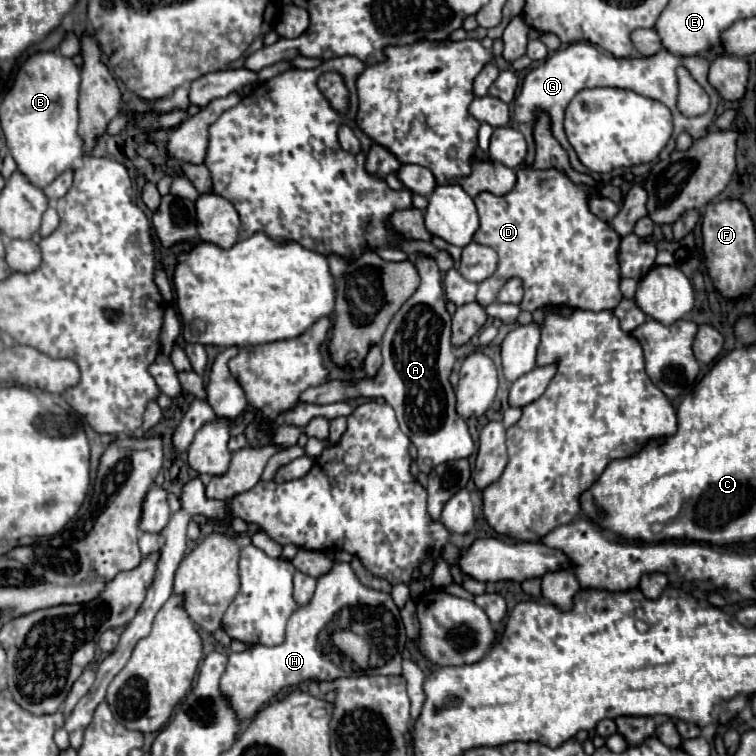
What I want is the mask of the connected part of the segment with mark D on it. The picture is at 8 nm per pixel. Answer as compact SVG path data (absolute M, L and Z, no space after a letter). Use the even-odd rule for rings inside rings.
M520 168L516 170L516 186L508 194L494 196L490 192L482 192L474 198L480 214L480 228L474 234L474 242L492 246L500 256L498 268L490 278L506 280L506 276L514 276L524 282L522 310L534 312L544 306L572 306L580 310L600 312L614 310L614 306L618 306L618 302L622 300L618 270L618 248L622 238L608 222L602 222L590 212L590 192L590 186L570 182L570 178L562 174L562 170Z

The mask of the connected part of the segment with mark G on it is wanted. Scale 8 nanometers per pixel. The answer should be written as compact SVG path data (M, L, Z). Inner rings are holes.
M576 42L560 48L558 52L554 52L552 56L548 56L538 68L532 68L524 82L522 82L522 90L520 96L516 98L516 110L514 110L514 120L516 120L516 128L522 132L527 142L527 154L524 162L527 166L531 166L535 159L535 142L533 137L534 120L538 112L546 112L550 116L550 132L554 134L554 138L568 150L570 154L570 164L574 170L582 172L582 174L590 174L596 182L602 182L602 176L596 172L590 172L586 166L582 166L582 162L578 160L574 148L570 146L570 142L566 140L564 134L564 110L568 106L568 102L574 98L576 92L584 90L584 88L596 88L596 86L614 86L614 88L628 88L640 96L658 100L662 104L666 104L674 116L674 134L668 142L668 146L662 150L660 158L666 158L672 150L674 150L674 140L680 132L688 132L692 138L702 138L706 134L706 124L710 124L710 120L714 118L716 106L720 102L720 94L718 90L714 90L714 86L710 86L708 82L708 62L706 60L698 60L698 56L690 56L690 58L682 58L682 56L674 56L668 50L660 50L658 54L650 57L640 58L617 58L596 44L589 42ZM684 66L688 68L688 72L692 74L692 78L710 94L710 110L704 116L694 116L694 118L686 118L680 114L680 110L676 108L676 96L678 96L678 76L676 76L676 68Z

